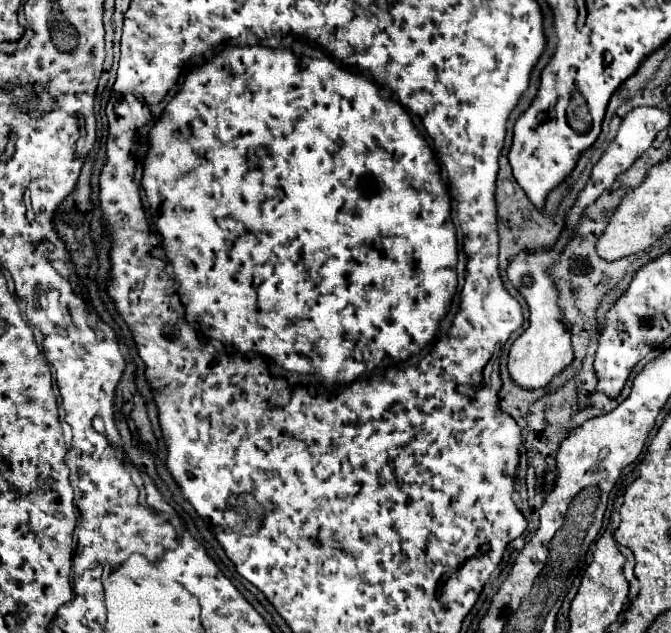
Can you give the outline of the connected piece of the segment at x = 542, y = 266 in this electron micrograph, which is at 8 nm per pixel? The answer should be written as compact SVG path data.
M538 249L534 253L518 253L508 265L510 283L522 293L530 307L530 327L512 343L508 353L508 371L512 379L524 389L540 389L550 383L550 379L572 363L574 353L570 345L570 329L558 307L558 289L548 277L548 267L558 259L558 249Z

